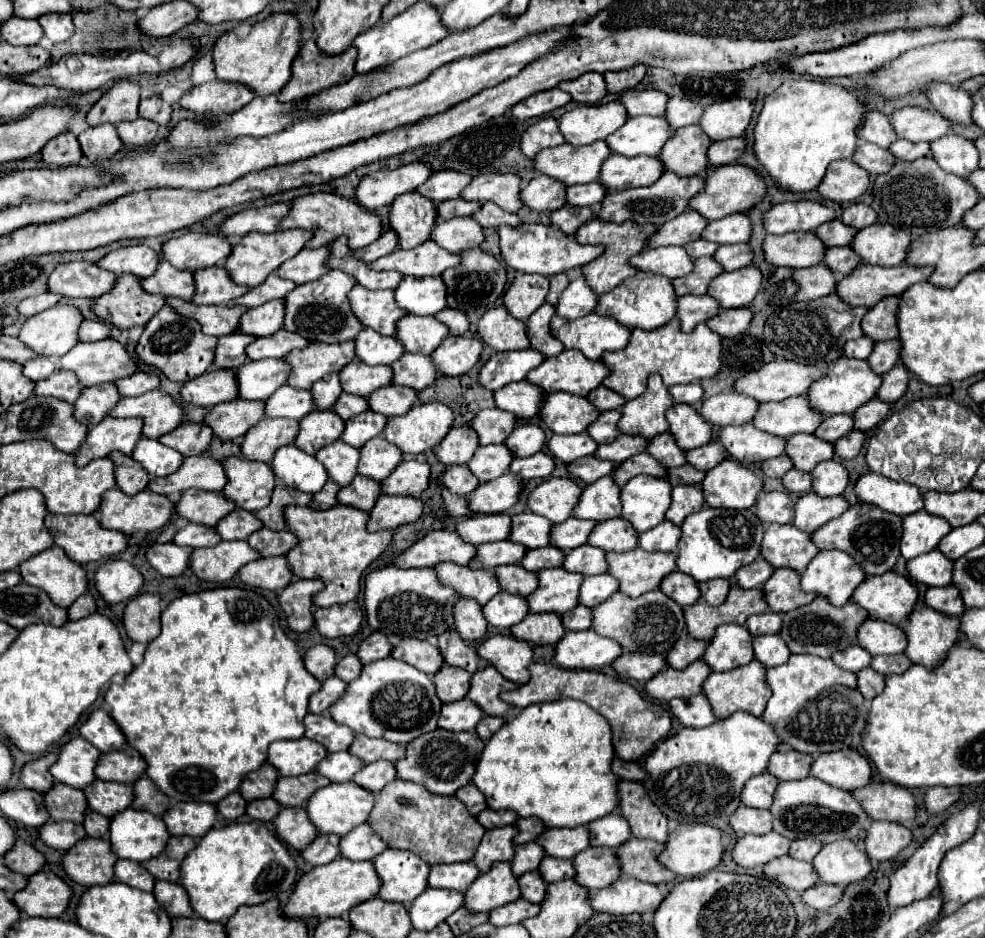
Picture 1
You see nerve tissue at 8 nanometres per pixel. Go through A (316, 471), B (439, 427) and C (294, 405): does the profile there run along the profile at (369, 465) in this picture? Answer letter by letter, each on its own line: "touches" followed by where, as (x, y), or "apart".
A: apart
B: touches (392, 443)
C: apart

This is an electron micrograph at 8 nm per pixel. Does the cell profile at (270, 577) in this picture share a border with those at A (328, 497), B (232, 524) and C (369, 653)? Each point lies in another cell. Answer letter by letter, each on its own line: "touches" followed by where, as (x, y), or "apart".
A: apart
B: apart
C: apart

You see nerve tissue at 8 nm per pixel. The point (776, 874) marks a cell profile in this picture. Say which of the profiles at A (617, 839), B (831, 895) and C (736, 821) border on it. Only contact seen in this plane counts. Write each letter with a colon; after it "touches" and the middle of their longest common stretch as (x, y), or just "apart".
A: apart
B: touches (810, 886)
C: apart

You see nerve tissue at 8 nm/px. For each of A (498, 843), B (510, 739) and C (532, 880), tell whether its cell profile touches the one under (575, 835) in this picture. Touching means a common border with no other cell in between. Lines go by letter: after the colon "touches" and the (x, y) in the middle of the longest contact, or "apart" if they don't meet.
A: apart
B: touches (566, 827)
C: apart

